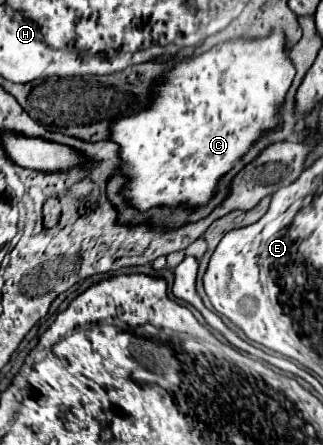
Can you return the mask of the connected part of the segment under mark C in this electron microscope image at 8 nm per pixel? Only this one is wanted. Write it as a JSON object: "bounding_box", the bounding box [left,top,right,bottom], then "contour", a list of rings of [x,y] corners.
{"bounding_box":[110,32,296,210],"contour":[[[274,32],[264,40],[232,40],[192,58],[190,62],[182,62],[160,86],[156,86],[156,100],[148,110],[120,118],[112,124],[110,140],[120,144],[122,172],[130,176],[130,186],[124,196],[130,198],[132,206],[140,210],[160,204],[176,206],[180,202],[200,206],[214,194],[218,178],[248,152],[250,144],[262,130],[270,130],[278,122],[276,110],[296,74],[284,42],[284,34],[280,32]]]}

